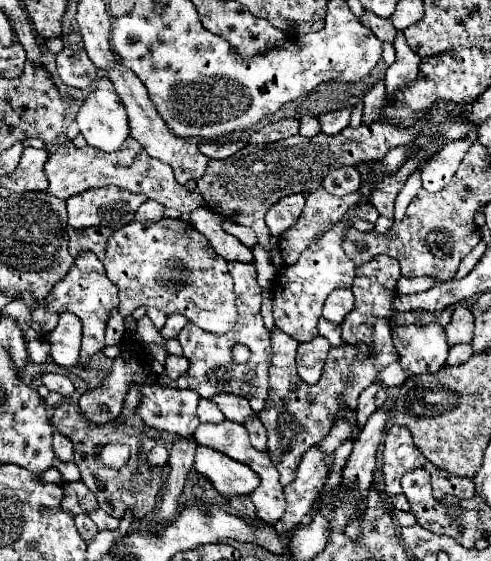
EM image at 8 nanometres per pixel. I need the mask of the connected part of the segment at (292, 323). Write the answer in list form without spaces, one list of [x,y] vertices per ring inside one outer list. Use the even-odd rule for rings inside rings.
[[[356,209],[348,211],[348,217],[344,217],[340,223],[336,223],[330,231],[326,231],[314,245],[310,245],[298,259],[296,265],[282,267],[276,285],[274,285],[274,321],[280,331],[290,335],[296,341],[312,341],[318,335],[316,323],[322,315],[322,305],[326,297],[340,285],[352,287],[356,265],[344,255],[340,243],[344,229],[350,225],[346,223],[350,217],[356,217]]]

